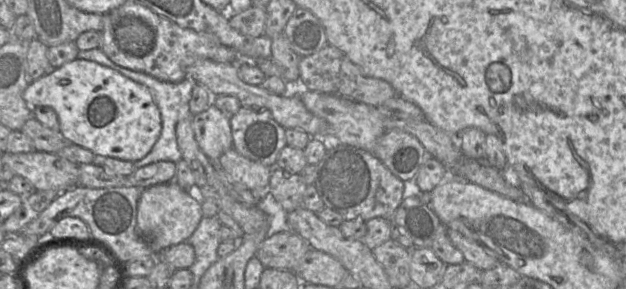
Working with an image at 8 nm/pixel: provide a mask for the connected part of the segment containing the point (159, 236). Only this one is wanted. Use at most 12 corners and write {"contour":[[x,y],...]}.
{"contour":[[174,181],[141,192],[137,230],[156,254],[187,241],[202,218]]}

